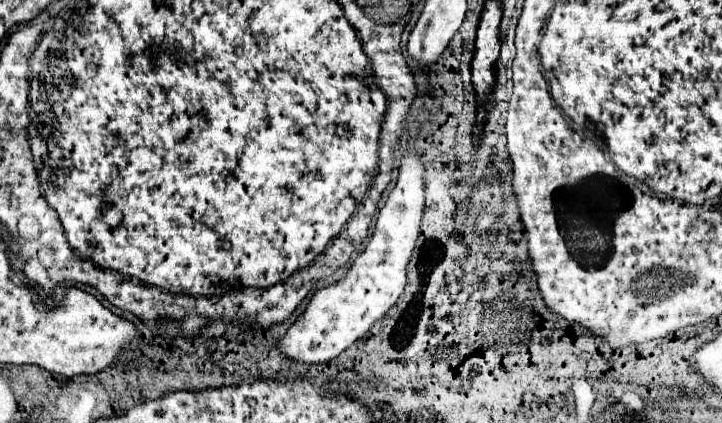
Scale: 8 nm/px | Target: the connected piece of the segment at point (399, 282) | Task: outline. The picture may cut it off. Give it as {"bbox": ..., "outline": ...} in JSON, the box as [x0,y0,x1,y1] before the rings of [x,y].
{"bbox":[280,154,424,364],"outline":[[[406,154],[402,160],[400,176],[390,192],[384,208],[380,210],[376,230],[366,250],[350,266],[346,278],[334,286],[322,288],[312,296],[306,312],[292,324],[286,336],[280,340],[280,350],[284,356],[306,362],[320,364],[336,358],[342,350],[352,346],[362,338],[370,326],[384,318],[390,306],[402,296],[406,286],[406,266],[414,250],[414,242],[420,230],[420,218],[424,212],[424,166],[416,154]]]}

